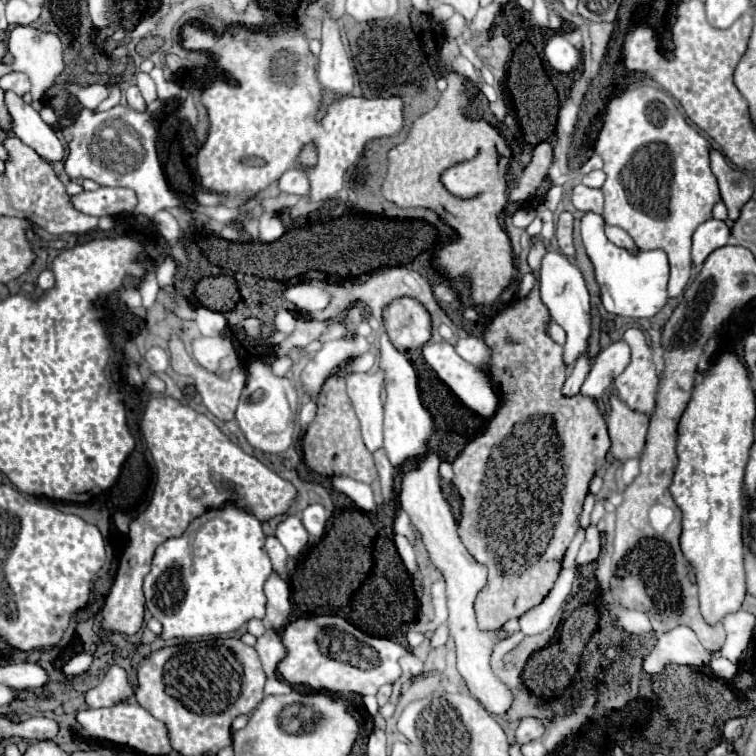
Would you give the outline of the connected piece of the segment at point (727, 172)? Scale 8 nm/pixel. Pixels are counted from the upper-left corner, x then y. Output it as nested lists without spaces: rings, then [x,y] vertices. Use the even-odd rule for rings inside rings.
[[[711,151],[711,169],[719,181],[719,189],[721,189],[721,197],[723,203],[729,211],[729,219],[737,221],[741,215],[741,207],[753,197],[755,185],[751,181],[749,175],[745,175],[743,171],[735,171],[727,165],[727,161],[723,159],[723,155],[719,151]]]

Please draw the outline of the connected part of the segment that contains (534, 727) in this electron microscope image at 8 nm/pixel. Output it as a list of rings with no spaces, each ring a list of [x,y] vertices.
[[[529,717],[529,719],[519,721],[519,725],[515,727],[515,735],[513,737],[515,737],[515,743],[523,745],[523,743],[529,743],[529,741],[541,737],[541,735],[543,735],[543,723],[539,719]]]

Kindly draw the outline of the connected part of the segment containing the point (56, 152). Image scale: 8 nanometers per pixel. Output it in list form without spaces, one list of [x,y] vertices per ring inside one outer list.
[[[11,91],[5,93],[5,103],[13,117],[15,137],[19,137],[25,145],[29,145],[49,163],[65,159],[65,145],[31,105],[27,105],[21,97],[17,97]]]

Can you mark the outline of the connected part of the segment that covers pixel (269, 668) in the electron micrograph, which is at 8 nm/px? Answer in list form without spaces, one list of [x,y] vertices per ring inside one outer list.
[[[265,631],[265,635],[261,635],[261,637],[257,639],[255,651],[257,651],[259,657],[261,657],[265,675],[267,675],[267,677],[275,677],[277,663],[287,655],[287,653],[285,653],[285,647],[283,647],[283,643],[281,643],[279,633],[277,633],[277,631]]]

